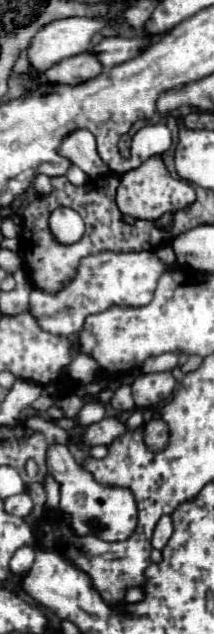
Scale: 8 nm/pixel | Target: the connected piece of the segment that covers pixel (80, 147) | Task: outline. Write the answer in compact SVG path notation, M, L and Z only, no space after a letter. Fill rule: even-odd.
M75 129L71 131L59 145L57 149L59 155L67 157L69 161L75 161L79 169L83 169L89 177L105 175L109 173L107 165L101 161L97 153L97 141L91 131L87 129Z

